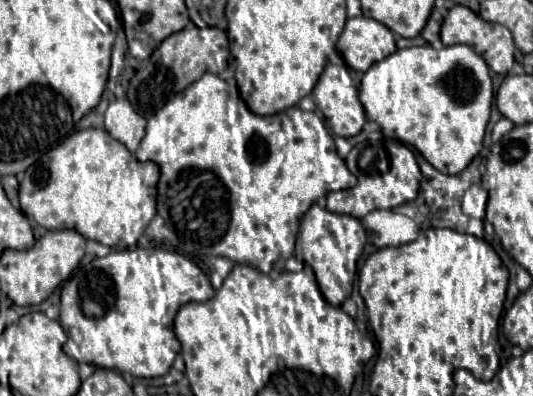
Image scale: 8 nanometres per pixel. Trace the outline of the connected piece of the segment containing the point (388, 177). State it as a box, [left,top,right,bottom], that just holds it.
[326,140,420,218]

